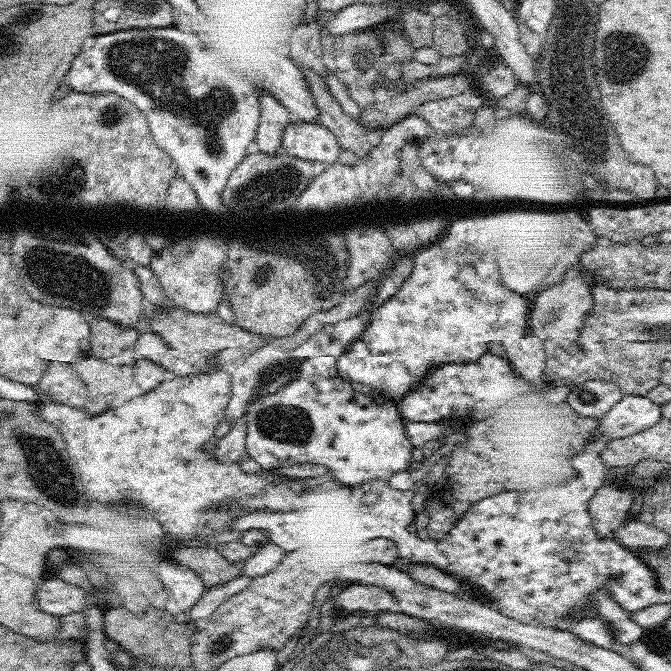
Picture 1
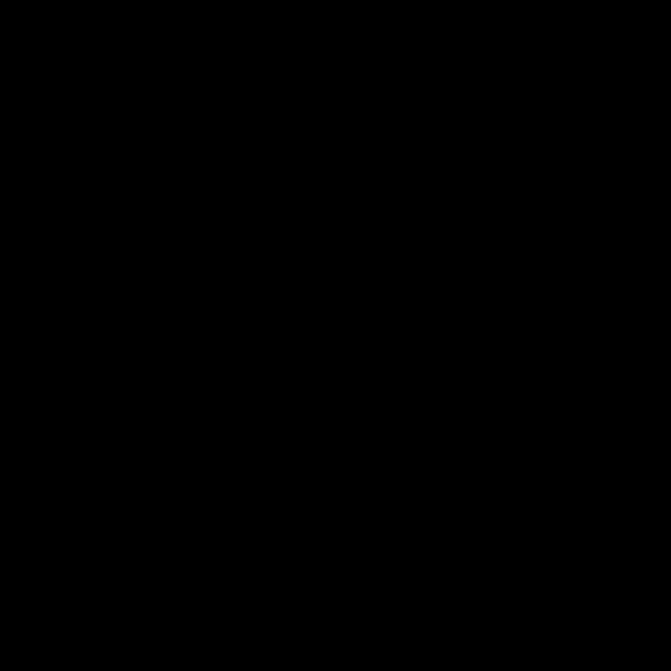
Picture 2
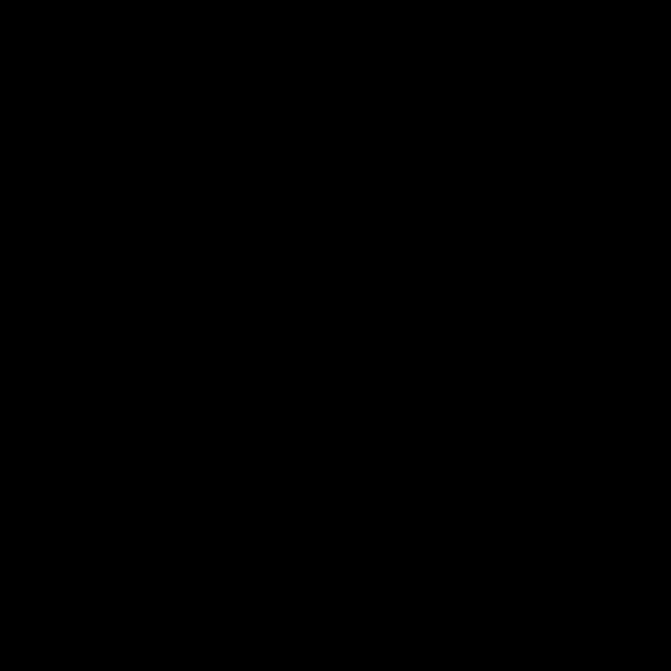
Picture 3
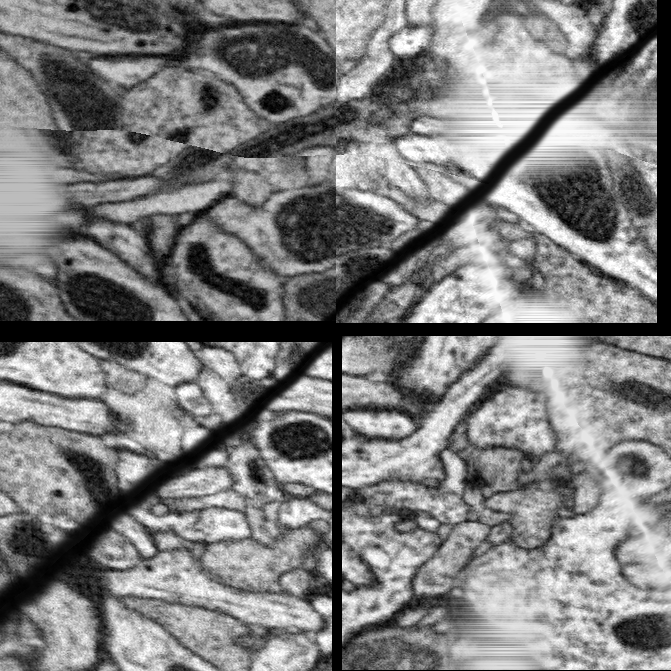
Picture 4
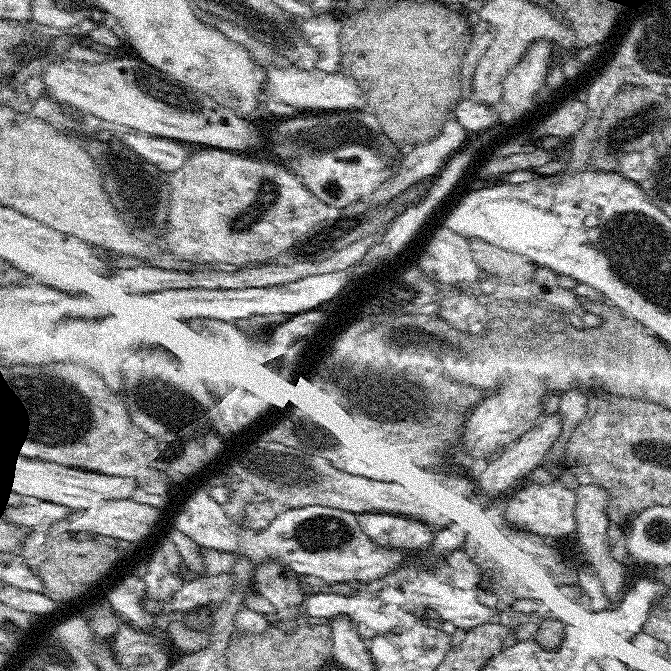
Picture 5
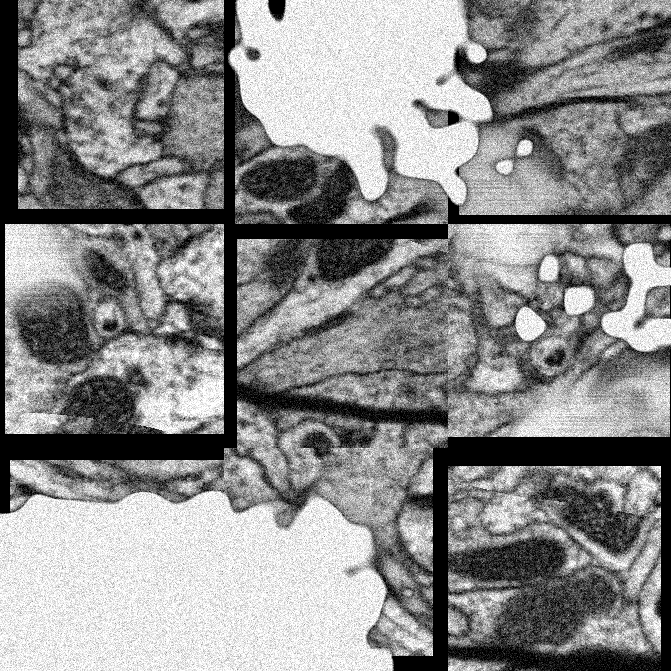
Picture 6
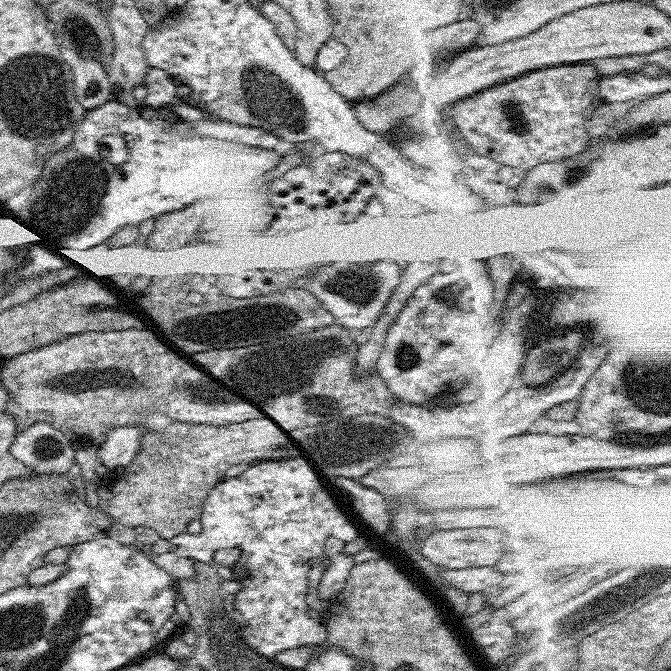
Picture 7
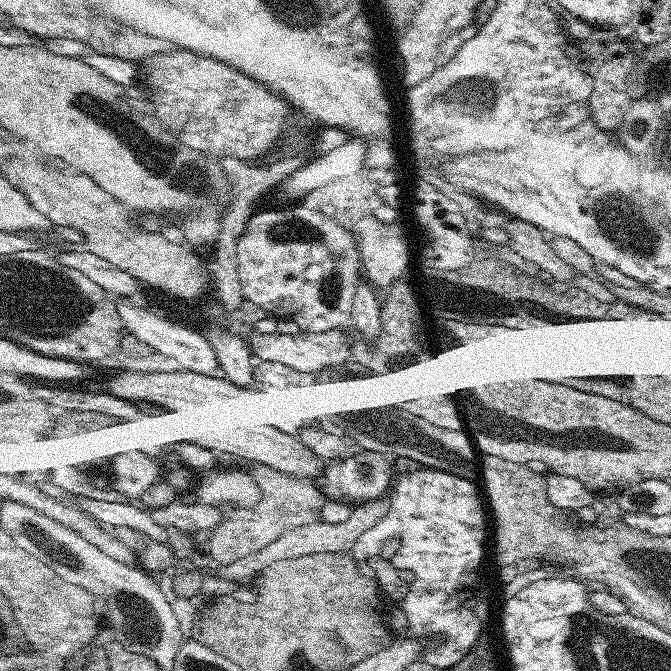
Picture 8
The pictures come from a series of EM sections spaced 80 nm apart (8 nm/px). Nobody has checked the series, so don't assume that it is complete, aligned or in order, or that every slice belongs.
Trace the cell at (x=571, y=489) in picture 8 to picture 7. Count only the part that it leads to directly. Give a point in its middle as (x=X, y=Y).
(x=123, y=445)

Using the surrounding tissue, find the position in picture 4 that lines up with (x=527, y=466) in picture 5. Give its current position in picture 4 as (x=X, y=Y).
(x=493, y=378)

